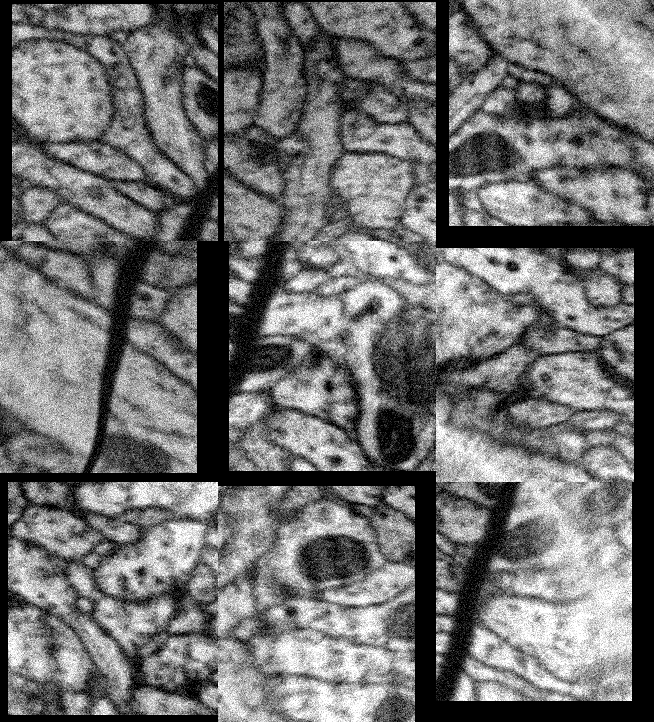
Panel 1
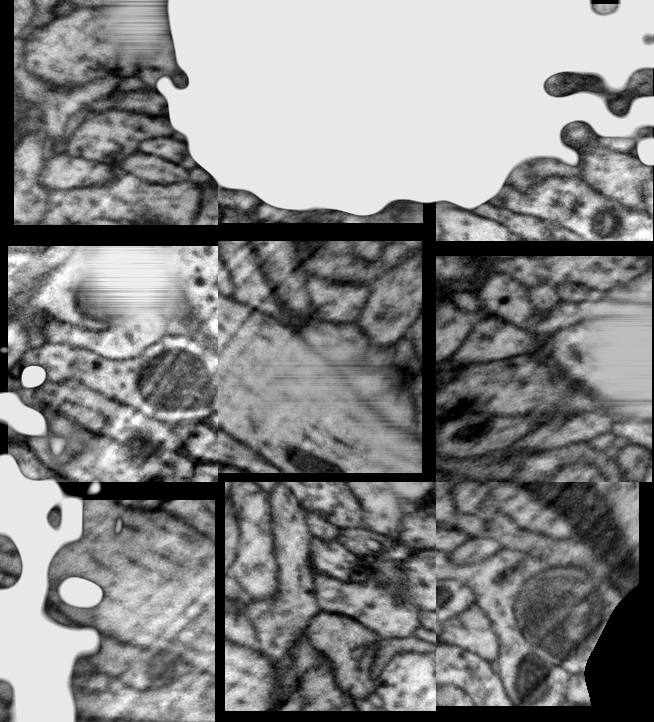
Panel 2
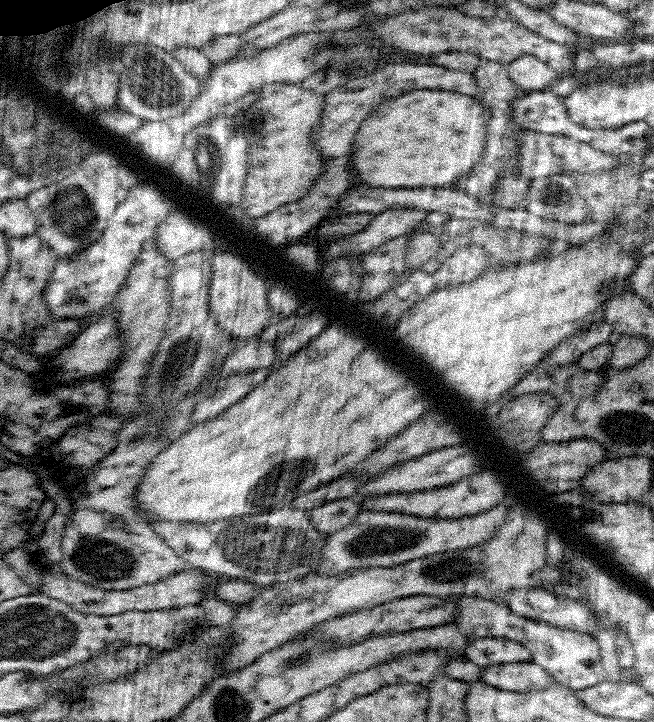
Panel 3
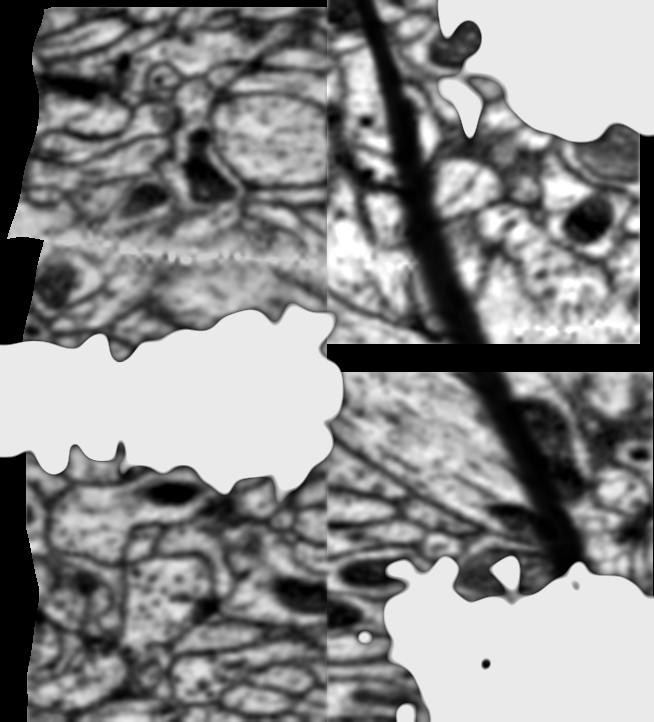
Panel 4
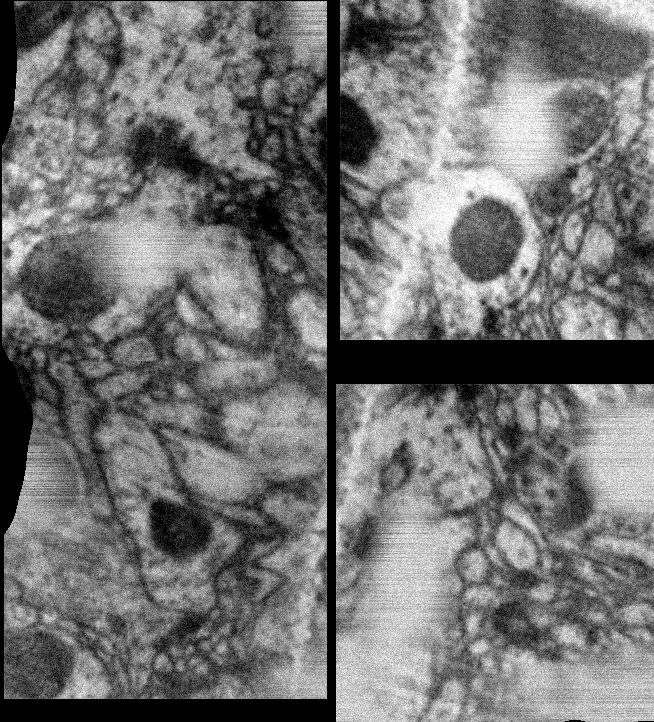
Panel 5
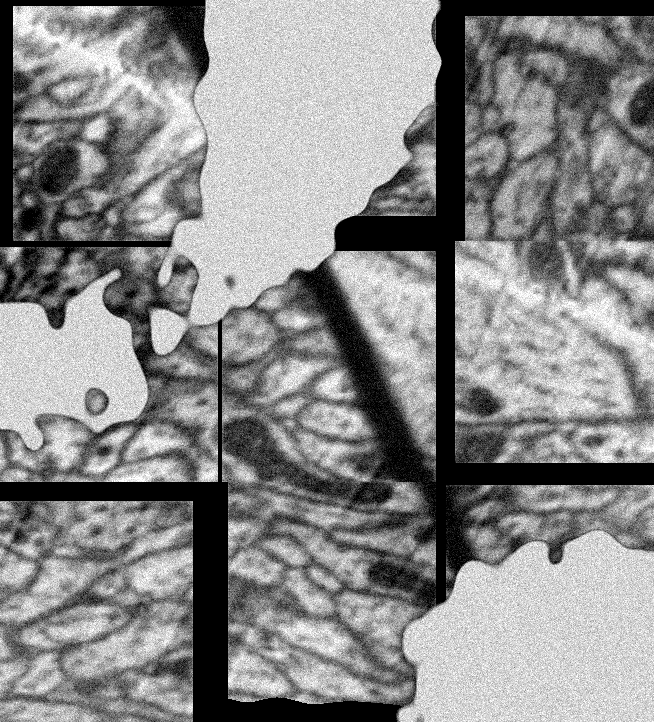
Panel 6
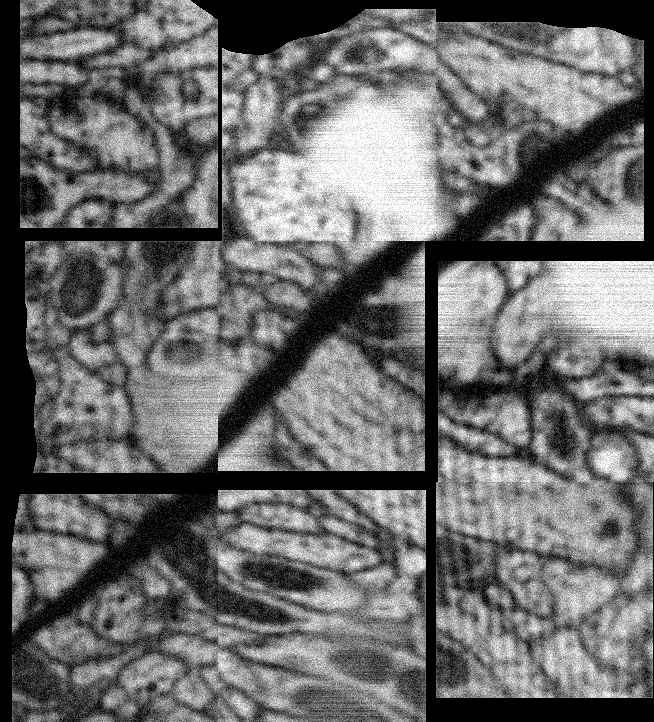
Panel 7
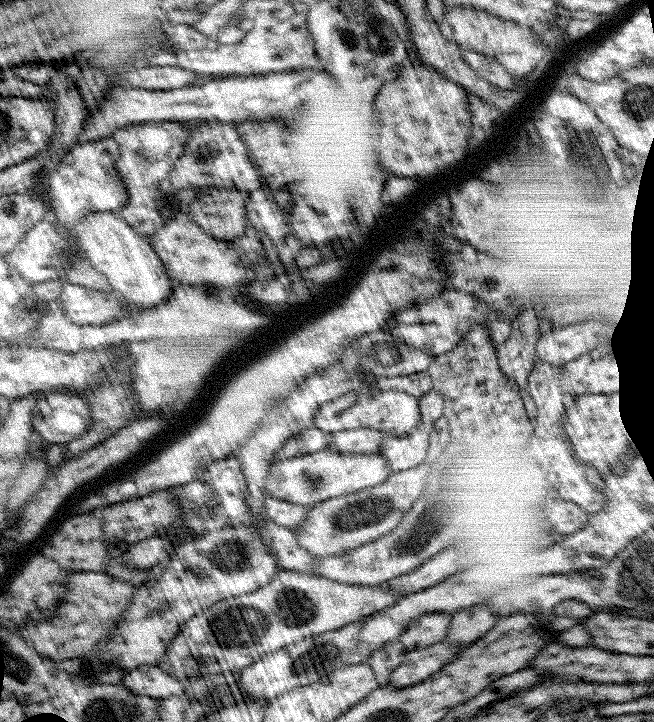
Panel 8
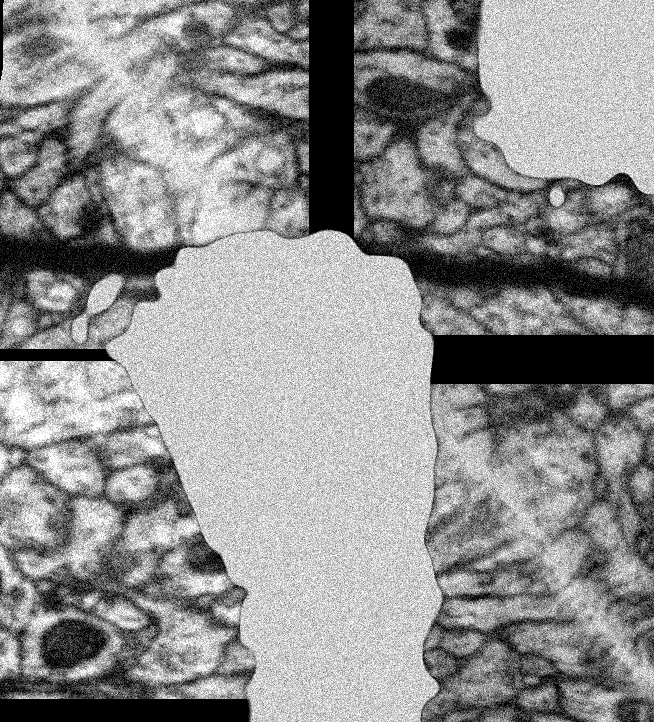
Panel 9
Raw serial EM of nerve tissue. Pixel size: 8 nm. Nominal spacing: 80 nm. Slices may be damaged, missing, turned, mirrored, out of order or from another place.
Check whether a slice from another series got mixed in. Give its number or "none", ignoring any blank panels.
5

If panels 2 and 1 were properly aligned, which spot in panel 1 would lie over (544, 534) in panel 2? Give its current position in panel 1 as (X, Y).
(388, 273)

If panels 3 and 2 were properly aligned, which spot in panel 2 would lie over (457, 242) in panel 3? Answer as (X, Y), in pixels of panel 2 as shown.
(593, 464)

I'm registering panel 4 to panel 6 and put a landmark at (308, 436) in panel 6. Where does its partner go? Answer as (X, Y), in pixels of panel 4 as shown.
(305, 544)

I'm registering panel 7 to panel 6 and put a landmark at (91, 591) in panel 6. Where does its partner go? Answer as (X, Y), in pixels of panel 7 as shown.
(103, 698)

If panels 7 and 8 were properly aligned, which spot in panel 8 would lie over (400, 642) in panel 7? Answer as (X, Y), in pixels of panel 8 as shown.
(263, 577)

